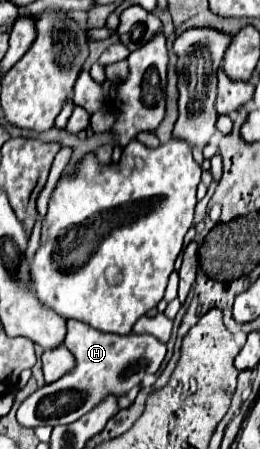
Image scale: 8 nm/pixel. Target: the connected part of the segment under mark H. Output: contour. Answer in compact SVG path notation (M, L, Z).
M66 320L66 324L68 332L64 346L76 356L76 368L60 380L38 388L22 402L18 408L18 422L22 426L36 428L42 424L70 424L90 412L106 394L128 394L136 384L142 382L146 374L156 374L166 356L166 344L150 334L116 336L108 332L96 332L96 328L88 328L88 324L80 320Z

